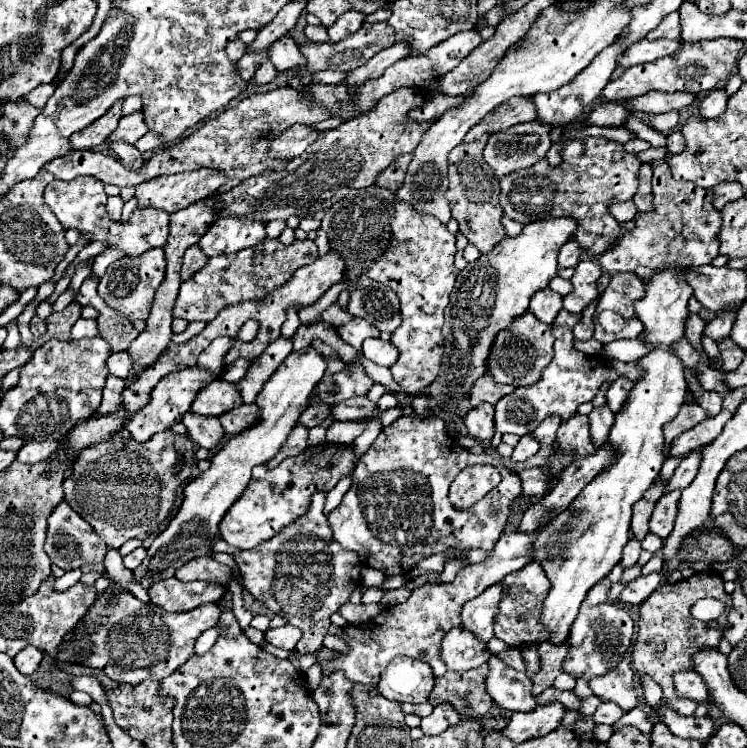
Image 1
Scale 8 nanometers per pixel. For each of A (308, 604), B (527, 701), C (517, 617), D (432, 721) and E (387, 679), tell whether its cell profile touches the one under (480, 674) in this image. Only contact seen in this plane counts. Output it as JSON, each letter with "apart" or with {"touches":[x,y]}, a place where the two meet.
{"A":"apart","B":{"touches":[486,685]},"C":"apart","D":{"touches":[452,705]},"E":{"touches":[432,688]}}

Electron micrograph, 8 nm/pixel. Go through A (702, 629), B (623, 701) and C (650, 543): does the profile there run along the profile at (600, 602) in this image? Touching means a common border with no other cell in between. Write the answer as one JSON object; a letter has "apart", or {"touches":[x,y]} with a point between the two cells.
{"A":{"touches":[632,642]},"B":{"touches":[611,671]},"C":"apart"}

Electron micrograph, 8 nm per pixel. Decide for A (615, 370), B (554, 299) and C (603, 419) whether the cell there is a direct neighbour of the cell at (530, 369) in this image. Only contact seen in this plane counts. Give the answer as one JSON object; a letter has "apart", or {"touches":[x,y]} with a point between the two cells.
{"A":{"touches":[546,366]},"B":{"touches":[538,318]},"C":"apart"}

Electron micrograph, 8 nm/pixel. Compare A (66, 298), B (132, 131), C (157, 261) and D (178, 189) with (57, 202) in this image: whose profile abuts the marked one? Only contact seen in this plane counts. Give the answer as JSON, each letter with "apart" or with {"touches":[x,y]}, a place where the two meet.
{"A":"apart","B":"apart","C":{"touches":[144,252]},"D":{"touches":[155,208]}}

